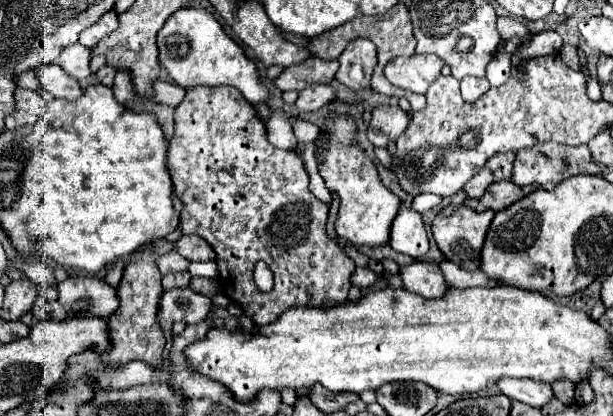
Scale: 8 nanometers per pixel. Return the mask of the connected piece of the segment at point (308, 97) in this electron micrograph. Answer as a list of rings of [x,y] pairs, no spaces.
[[[315,84],[307,86],[307,90],[299,92],[299,98],[295,102],[295,108],[299,112],[315,112],[335,100],[335,90],[327,84]]]

